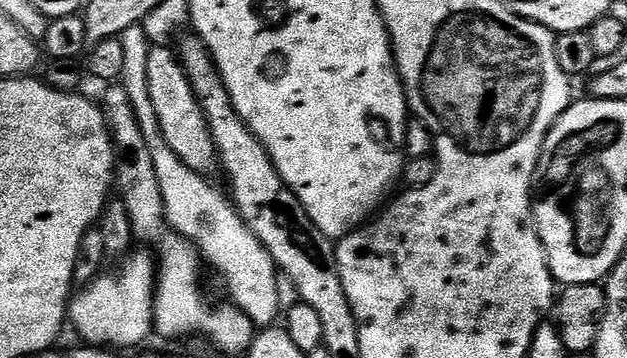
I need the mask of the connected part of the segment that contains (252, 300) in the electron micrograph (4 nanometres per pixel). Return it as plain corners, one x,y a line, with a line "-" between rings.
142,24
124,28
120,36
124,44
124,72
120,84
128,94
136,120
144,141
151,149
153,167
156,168
157,183
160,184
160,196
163,198
162,210
167,224
193,243
200,251
201,257
218,269
220,277
226,281
226,290
230,293
229,301
242,310
255,327
270,328
279,321
280,307
277,298
277,278
280,271
275,266
268,248
244,224
244,220
234,209
234,203
225,193
222,194
210,183
209,177
192,172
164,140
160,120
156,120
156,108
148,96
148,52
151,43
145,35

